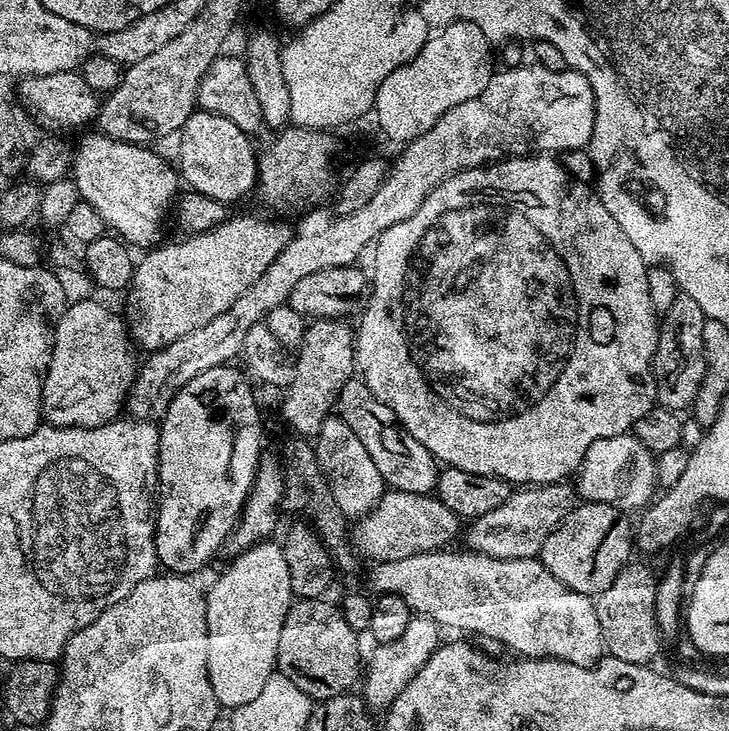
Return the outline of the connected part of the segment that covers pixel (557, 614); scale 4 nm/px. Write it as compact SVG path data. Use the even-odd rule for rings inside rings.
M452 550L419 552L410 558L377 563L368 580L372 583L374 593L396 593L408 602L412 610L433 618L438 625L449 624L464 632L489 636L513 648L511 651L521 657L547 657L592 666L605 655L604 635L593 597L571 592L565 584L558 582L558 578L554 578L554 574L550 574L550 570L544 568L539 559L503 560L471 550L448 551Z

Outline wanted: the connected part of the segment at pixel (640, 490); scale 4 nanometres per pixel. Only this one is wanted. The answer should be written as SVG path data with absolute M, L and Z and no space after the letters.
M634 434L604 438L586 450L574 476L574 488L581 501L614 506L632 514L635 508L643 509L653 499L652 491L658 488L657 457Z

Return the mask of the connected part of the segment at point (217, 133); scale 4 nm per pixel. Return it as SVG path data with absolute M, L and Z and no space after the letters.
M196 110L181 126L178 139L178 172L191 191L200 192L228 206L231 205L231 200L240 200L248 191L256 188L257 149L252 149L252 144L248 141L251 140L249 133L243 132L237 124L230 122L230 118Z

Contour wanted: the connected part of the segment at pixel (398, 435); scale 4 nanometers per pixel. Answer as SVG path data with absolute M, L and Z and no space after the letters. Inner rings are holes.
M363 378L350 379L342 386L334 408L346 426L358 434L362 446L366 446L370 458L374 458L374 466L378 466L378 474L382 474L389 489L419 496L436 492L436 481L440 479L442 471L436 457L396 421L394 410L390 410L390 406L374 395Z

